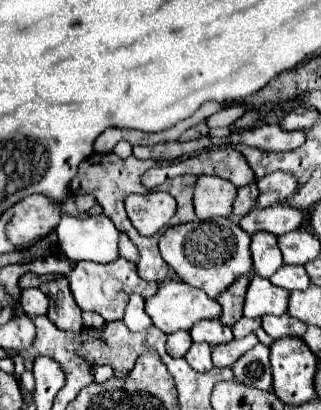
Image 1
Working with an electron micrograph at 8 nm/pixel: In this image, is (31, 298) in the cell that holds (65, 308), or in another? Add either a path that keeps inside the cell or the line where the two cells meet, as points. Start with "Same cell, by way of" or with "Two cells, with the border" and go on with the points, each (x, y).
Two cells, with the border (39, 287), (41, 289), (41, 292), (44, 292), (47, 295), (47, 298), (50, 302), (47, 315)

